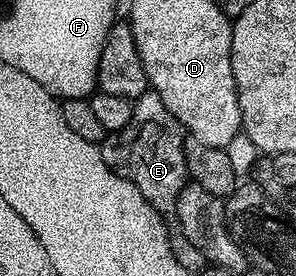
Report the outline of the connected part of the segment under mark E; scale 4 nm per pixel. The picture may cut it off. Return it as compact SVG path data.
M153 90L146 91L139 100L133 101L133 105L132 122L128 122L124 130L111 132L101 141L102 157L113 172L120 174L120 178L136 186L139 196L148 198L167 228L177 229L176 202L188 183L184 158L187 133L172 110L168 110L168 106L160 102Z

